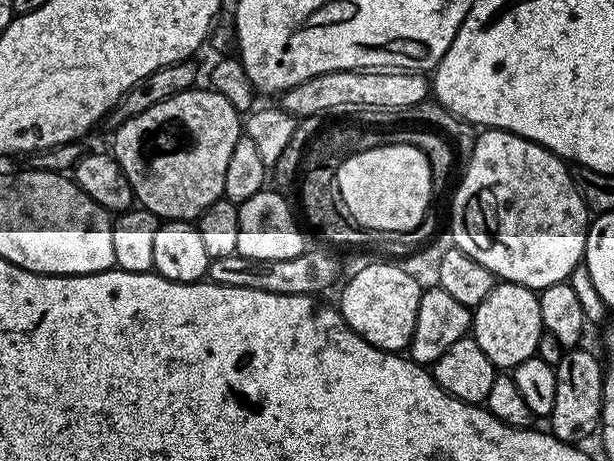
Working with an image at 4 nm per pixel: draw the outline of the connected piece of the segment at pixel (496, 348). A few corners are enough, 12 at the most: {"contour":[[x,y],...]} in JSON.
{"contour":[[512,281],[475,306],[471,336],[500,371],[536,356],[539,296]]}

